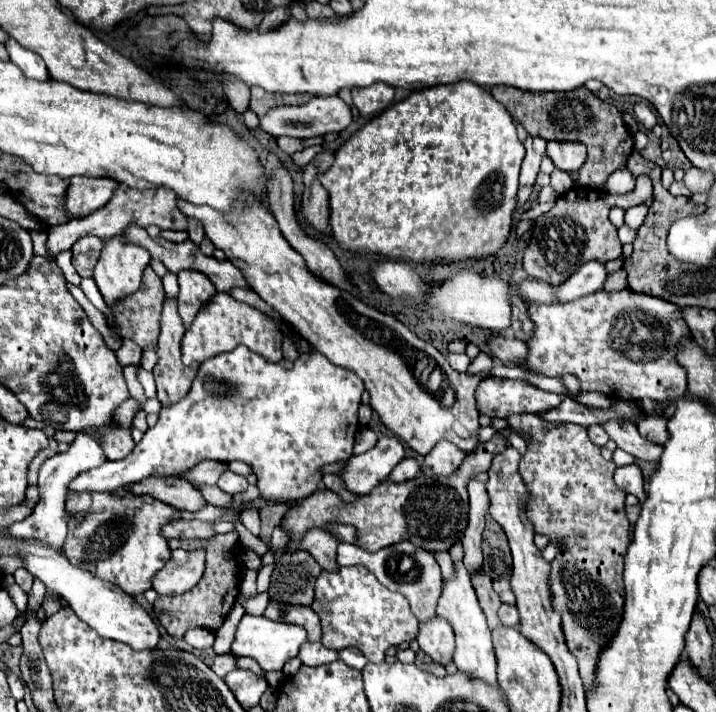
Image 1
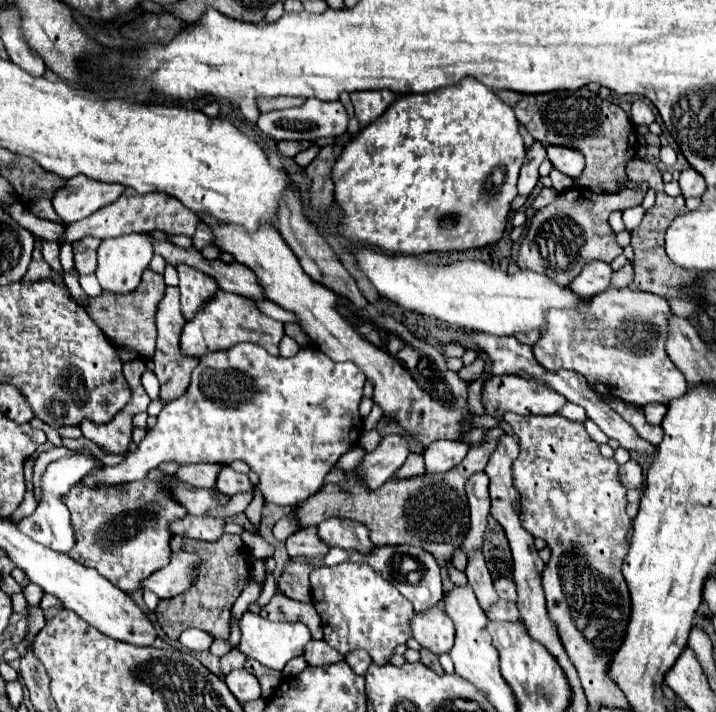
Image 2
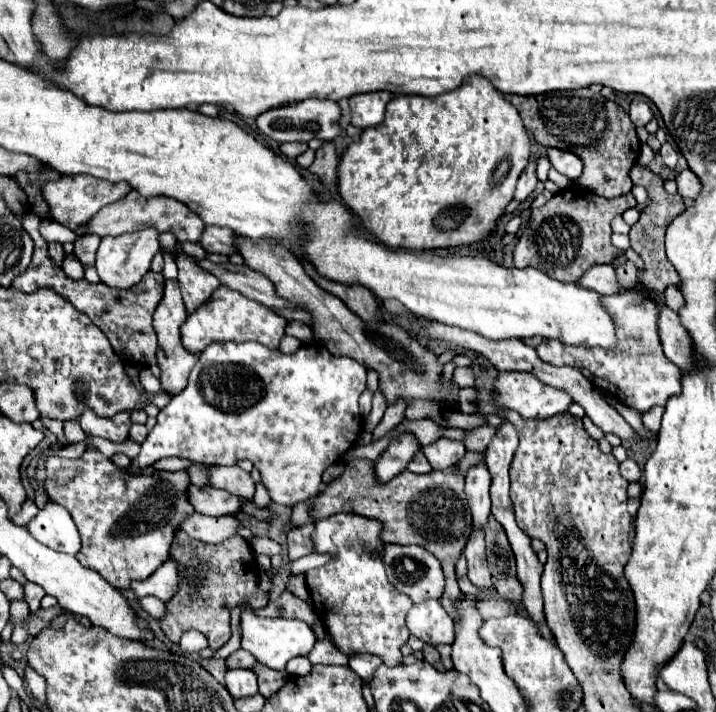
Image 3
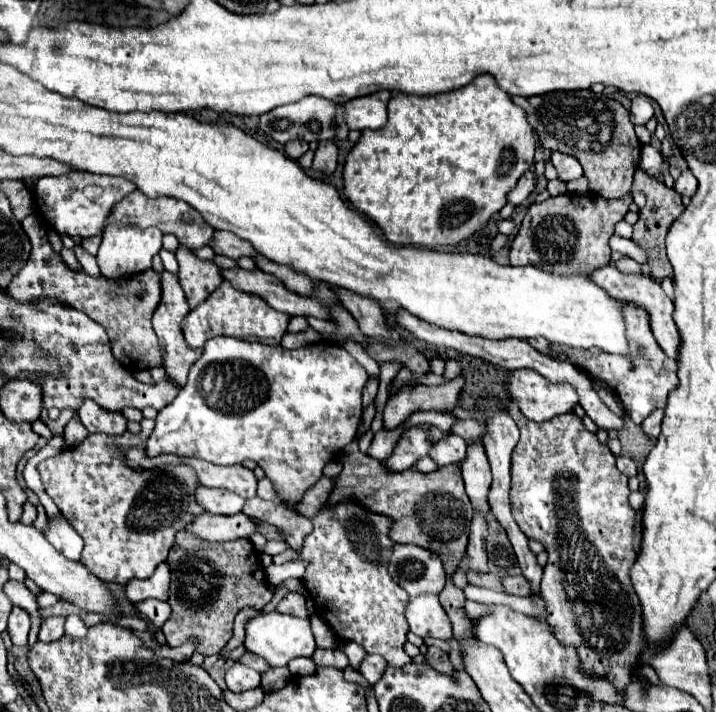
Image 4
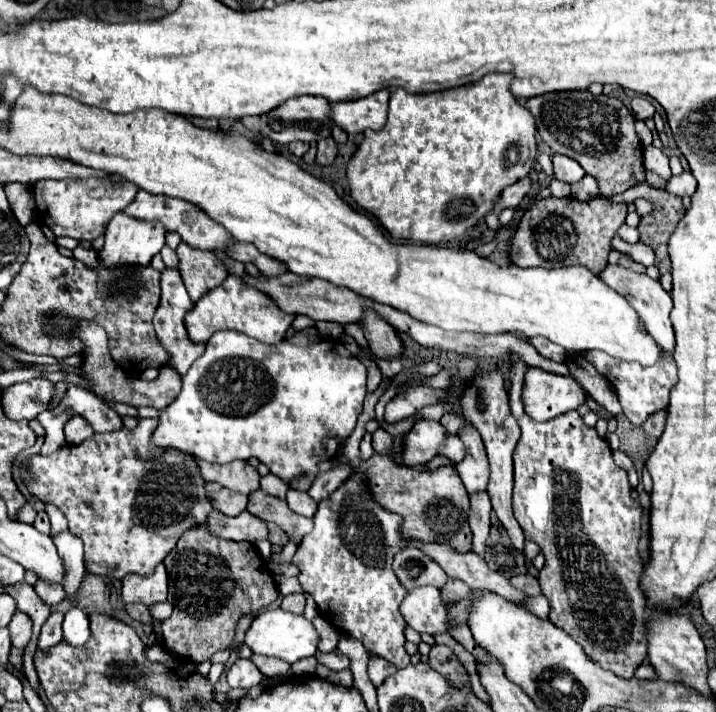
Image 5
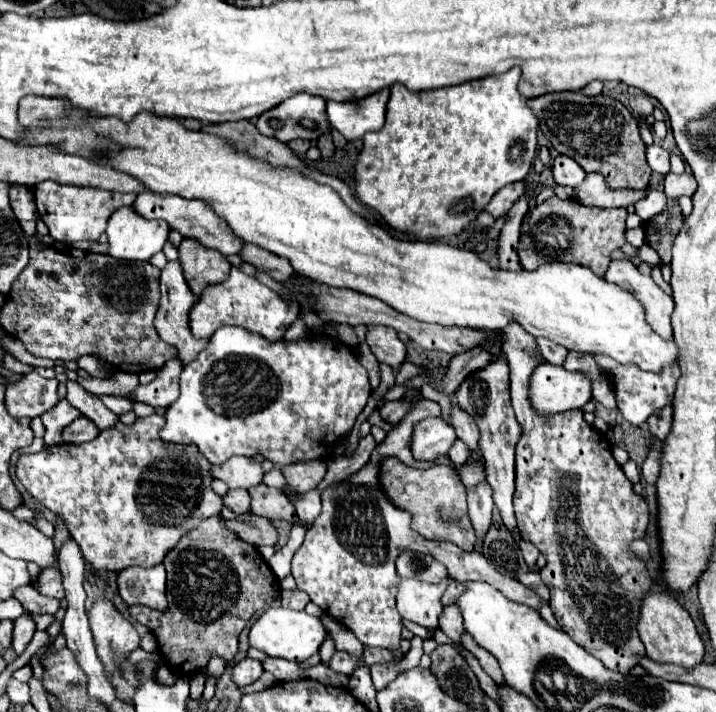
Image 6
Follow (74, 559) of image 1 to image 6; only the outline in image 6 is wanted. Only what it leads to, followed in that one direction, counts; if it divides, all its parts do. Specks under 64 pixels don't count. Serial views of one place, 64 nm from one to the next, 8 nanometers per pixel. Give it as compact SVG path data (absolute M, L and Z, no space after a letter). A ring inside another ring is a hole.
M158 414L138 418L132 426L118 422L116 428L100 432L90 442L58 444L36 454L22 454L16 464L16 476L24 488L48 510L64 518L72 538L82 546L86 562L96 570L118 574L130 566L152 568L164 560L168 550L172 550L184 534L222 510L222 498L210 488L212 476L208 476L208 468L212 464L192 446L164 444L156 436L162 424L164 416Z

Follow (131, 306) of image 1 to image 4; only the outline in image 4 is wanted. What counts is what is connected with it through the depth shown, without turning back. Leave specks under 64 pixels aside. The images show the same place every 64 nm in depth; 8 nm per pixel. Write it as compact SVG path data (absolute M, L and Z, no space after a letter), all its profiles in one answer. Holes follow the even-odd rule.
M30 214L22 220L22 228L28 234L32 242L32 254L28 258L28 264L12 278L12 284L8 286L8 294L18 302L30 302L38 296L56 296L62 304L72 306L86 316L90 316L94 322L104 326L114 356L128 368L130 372L148 370L162 364L160 344L152 330L152 314L160 302L160 274L152 268L142 272L140 276L134 276L132 280L116 282L116 280L104 280L90 278L84 270L72 272L66 268L62 258L50 248L48 236L46 236L46 224L38 214Z

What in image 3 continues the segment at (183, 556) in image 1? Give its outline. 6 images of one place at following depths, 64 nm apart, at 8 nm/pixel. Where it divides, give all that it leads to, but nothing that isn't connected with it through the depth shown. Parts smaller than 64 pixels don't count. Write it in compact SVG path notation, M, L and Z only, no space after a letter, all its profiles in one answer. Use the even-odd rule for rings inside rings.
M168 560L152 576L148 576L146 580L140 580L140 582L132 584L132 590L136 592L138 598L156 596L162 602L168 602L178 592L178 586L180 586L178 562Z

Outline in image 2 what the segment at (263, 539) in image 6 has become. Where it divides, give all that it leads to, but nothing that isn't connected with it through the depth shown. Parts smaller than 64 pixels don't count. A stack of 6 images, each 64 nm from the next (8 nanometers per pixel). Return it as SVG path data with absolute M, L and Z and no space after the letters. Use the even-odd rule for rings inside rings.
M184 516L184 520L176 520L170 524L170 534L176 536L188 536L188 538L196 538L196 540L218 540L218 536L222 536L222 528L224 528L224 520L220 518L208 518L208 516Z

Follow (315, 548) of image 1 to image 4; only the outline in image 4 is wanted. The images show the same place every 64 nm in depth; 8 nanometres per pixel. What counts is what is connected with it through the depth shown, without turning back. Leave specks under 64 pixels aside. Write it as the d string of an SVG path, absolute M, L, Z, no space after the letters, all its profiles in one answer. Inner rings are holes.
M258 496L248 500L244 504L242 512L246 516L250 516L250 518L256 518L260 522L268 522L268 524L274 524L276 528L280 528L284 532L284 536L286 536L286 544L294 552L302 550L304 538L312 532L312 520L308 520L308 518L296 514L296 512L290 512L282 504L266 502L266 500L258 498Z

